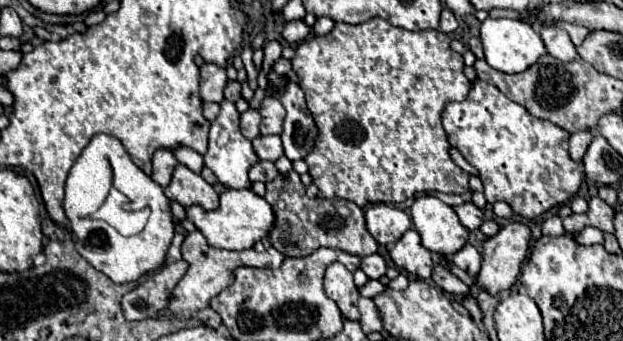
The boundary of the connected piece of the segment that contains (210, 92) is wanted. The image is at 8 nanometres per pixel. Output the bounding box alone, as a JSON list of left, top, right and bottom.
[200,63,226,103]

